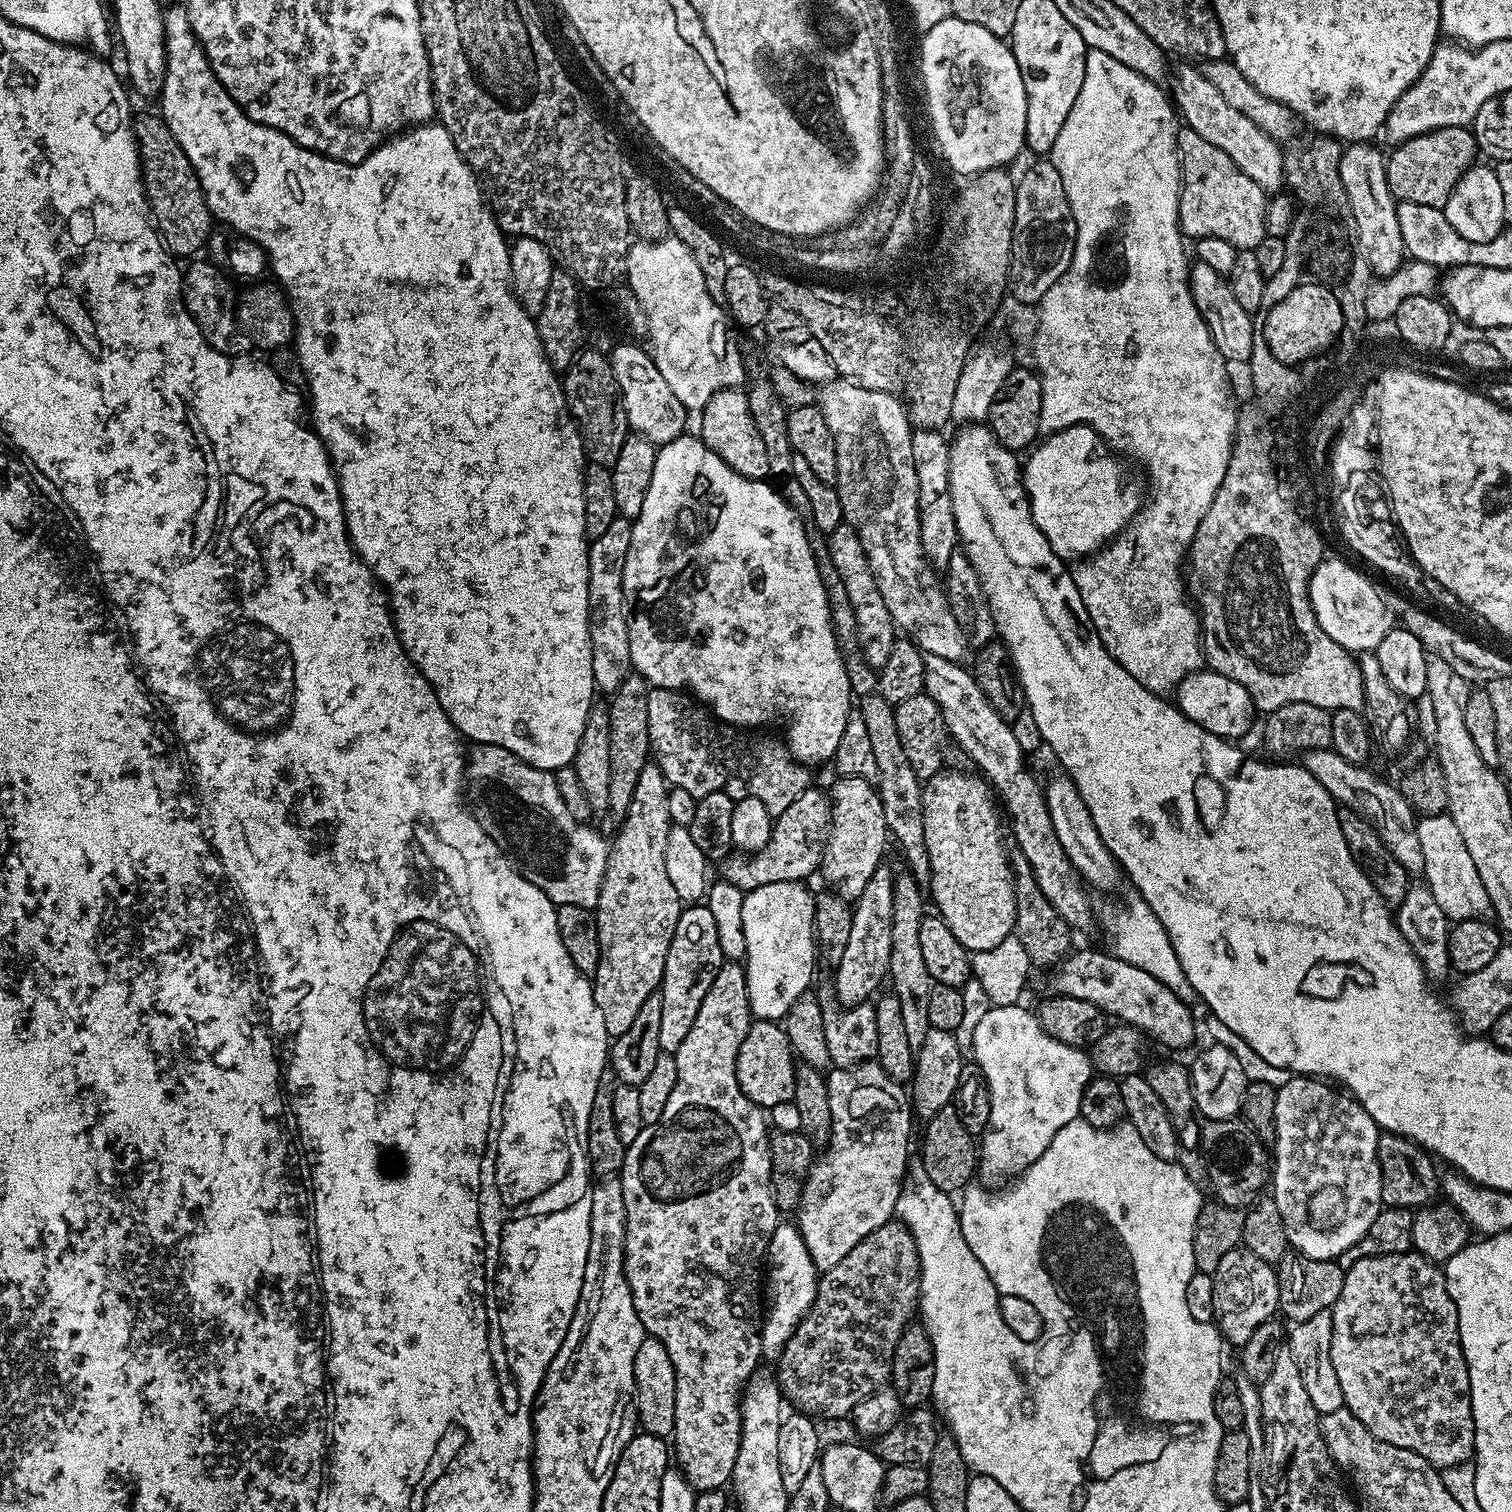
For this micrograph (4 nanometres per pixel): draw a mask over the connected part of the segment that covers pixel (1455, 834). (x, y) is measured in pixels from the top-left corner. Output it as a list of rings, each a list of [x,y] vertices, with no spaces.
[[[1447,814],[1420,816],[1416,829],[1424,859],[1422,876],[1434,894],[1434,902],[1442,906],[1442,914],[1446,914],[1452,922],[1487,917],[1492,912],[1492,903],[1486,894],[1486,886],[1482,886],[1482,878],[1478,878],[1478,870],[1474,870],[1474,861],[1470,859],[1466,842],[1462,842],[1462,834],[1458,826],[1454,826],[1452,817]]]

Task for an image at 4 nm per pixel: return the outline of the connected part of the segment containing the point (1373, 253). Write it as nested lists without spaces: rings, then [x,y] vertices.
[[[1352,142],[1340,153],[1340,177],[1350,198],[1350,214],[1354,214],[1356,233],[1363,261],[1372,268],[1373,277],[1385,278],[1395,274],[1405,263],[1406,253],[1402,230],[1398,230],[1397,199],[1388,185],[1385,153],[1380,153],[1372,142]]]

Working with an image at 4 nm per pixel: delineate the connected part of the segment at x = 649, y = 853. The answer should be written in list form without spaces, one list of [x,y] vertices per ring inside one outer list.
[[[649,762],[642,774],[638,774],[634,798],[630,802],[628,813],[622,818],[624,826],[617,834],[616,841],[611,841],[608,849],[606,870],[594,909],[600,961],[596,975],[591,977],[592,997],[597,1010],[602,1014],[602,1022],[608,1035],[612,1038],[626,1034],[626,1029],[634,1022],[638,1010],[642,1010],[642,1002],[655,995],[660,983],[664,981],[666,954],[670,950],[670,942],[674,938],[674,930],[678,926],[682,911],[682,901],[675,893],[670,877],[666,875],[666,842],[670,838],[670,830],[674,827],[670,818],[669,791],[669,782],[655,762]]]

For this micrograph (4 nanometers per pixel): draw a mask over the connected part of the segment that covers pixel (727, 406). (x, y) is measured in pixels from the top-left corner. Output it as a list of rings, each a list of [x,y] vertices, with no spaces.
[[[734,387],[723,388],[722,391],[715,392],[710,402],[706,402],[699,416],[698,435],[700,439],[706,447],[714,450],[714,454],[718,454],[718,458],[726,462],[726,466],[730,466],[730,470],[751,480],[769,479],[769,456],[766,455],[762,435],[758,434],[758,429],[754,426],[750,406],[747,405],[747,391]]]

